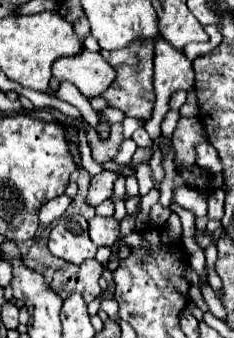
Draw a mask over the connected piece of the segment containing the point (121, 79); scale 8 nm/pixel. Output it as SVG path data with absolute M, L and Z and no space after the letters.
M128 44L128 48L120 48L114 52L104 52L104 60L118 72L112 86L104 92L104 98L110 106L120 108L126 116L150 120L154 108L154 86L152 86L152 60L154 60L154 44Z

